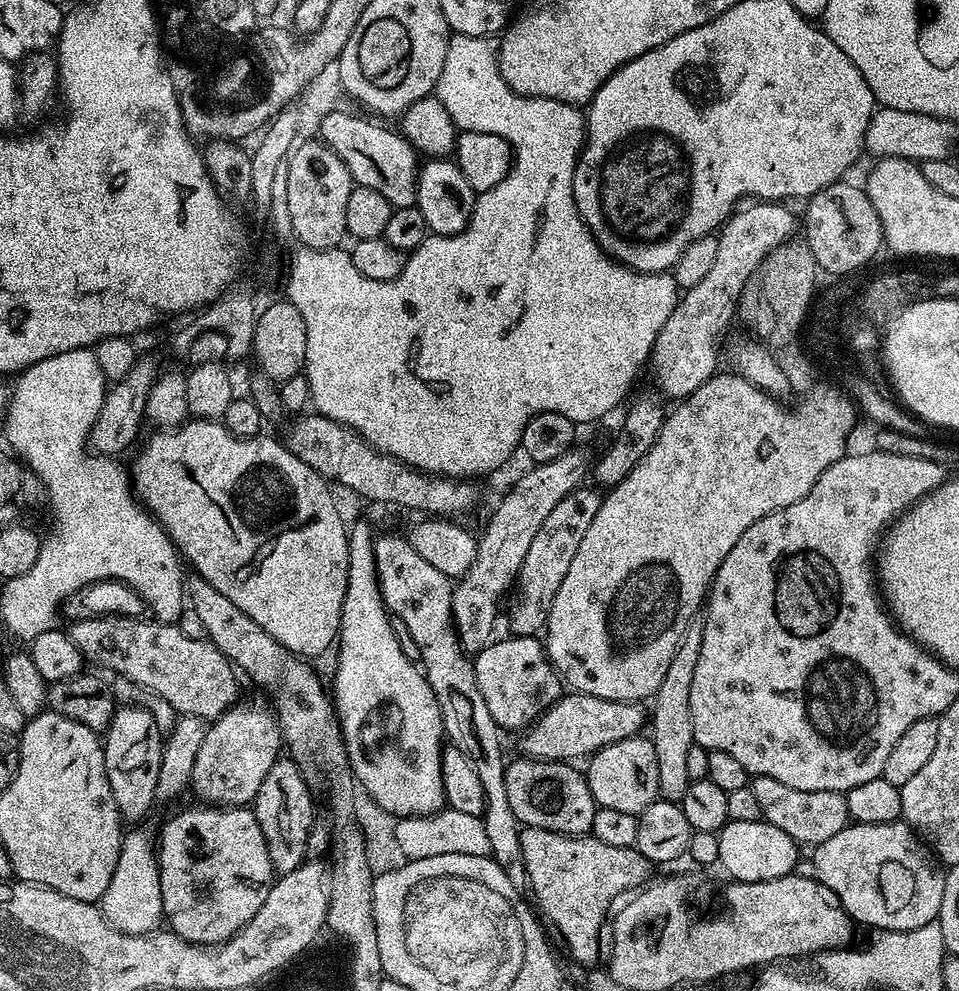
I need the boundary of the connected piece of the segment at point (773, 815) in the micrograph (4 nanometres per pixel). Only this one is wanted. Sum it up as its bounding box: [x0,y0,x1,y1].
[750,776,850,846]

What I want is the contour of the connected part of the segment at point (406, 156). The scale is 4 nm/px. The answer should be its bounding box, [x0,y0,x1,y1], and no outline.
[318,110,420,208]

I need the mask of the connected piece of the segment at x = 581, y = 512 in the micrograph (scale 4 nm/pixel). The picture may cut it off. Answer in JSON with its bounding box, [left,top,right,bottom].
[508,486,603,636]

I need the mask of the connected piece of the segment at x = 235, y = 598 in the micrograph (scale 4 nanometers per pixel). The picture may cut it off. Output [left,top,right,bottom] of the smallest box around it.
[130,418,349,658]

